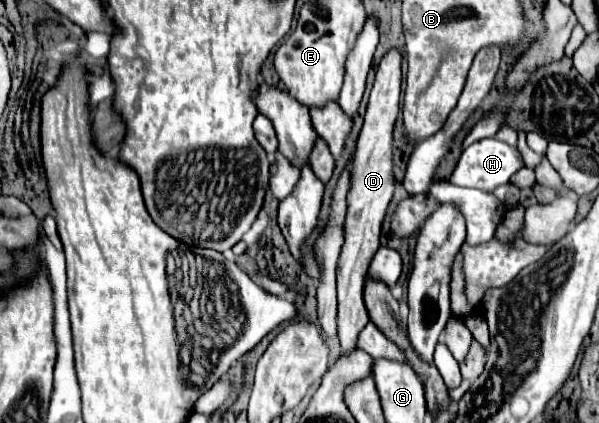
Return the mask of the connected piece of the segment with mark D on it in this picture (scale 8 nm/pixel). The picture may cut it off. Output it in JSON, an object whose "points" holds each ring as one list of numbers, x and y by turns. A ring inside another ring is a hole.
{"points":[[390,49,376,69,376,81,370,93,370,103,364,117,364,127,358,137,358,151,354,157,352,189,348,193,348,215,344,223,344,247,340,253,338,277,338,337,344,351,356,347,356,337,370,321,362,291,368,265,380,247,380,225,384,221,388,203,394,193,394,165,392,165,392,129,400,111,400,85,402,85,402,53]]}

